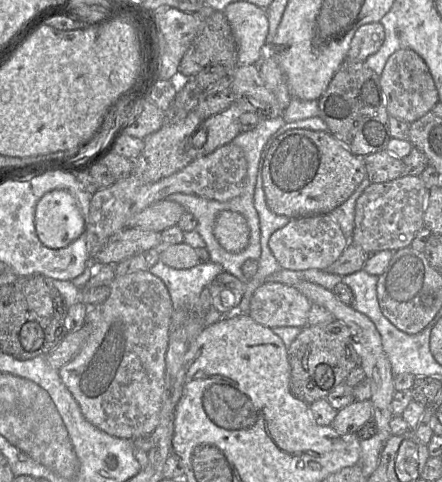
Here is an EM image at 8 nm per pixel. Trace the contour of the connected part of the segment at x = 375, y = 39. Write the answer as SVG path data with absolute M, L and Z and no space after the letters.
M372 22L360 26L350 43L347 60L365 61L379 50L385 39L384 27L380 22Z

